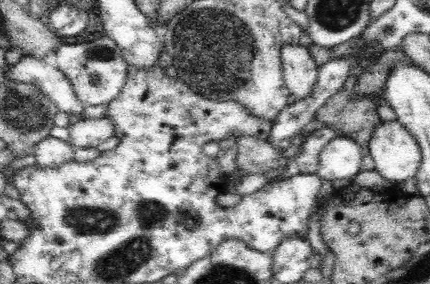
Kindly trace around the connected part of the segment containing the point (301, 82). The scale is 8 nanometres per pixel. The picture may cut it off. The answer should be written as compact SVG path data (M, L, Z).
M284 44L280 48L280 58L282 59L282 74L289 91L297 100L308 98L316 84L319 70L308 47Z

